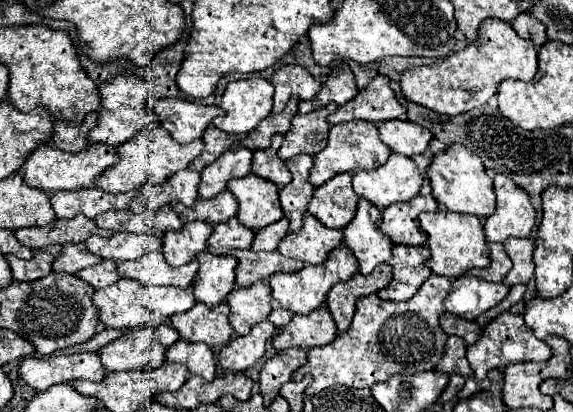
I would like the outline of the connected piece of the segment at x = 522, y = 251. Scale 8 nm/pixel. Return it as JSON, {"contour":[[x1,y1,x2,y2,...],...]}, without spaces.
{"contour":[[512,238,504,242,504,250,512,260,512,268,504,276,502,284,506,286,528,284,528,280,534,276,534,260,532,260,534,242,530,238]]}

